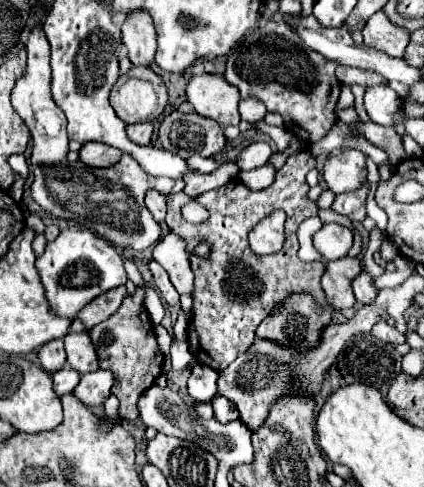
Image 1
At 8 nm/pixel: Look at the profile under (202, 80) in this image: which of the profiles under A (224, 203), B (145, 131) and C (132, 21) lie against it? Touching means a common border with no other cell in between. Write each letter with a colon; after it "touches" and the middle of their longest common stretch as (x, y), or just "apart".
A: apart
B: apart
C: apart

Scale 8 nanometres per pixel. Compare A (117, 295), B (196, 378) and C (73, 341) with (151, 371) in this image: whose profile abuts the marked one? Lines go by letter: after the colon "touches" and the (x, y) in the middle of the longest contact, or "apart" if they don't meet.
A: touches (111, 314)
B: apart
C: touches (94, 348)

